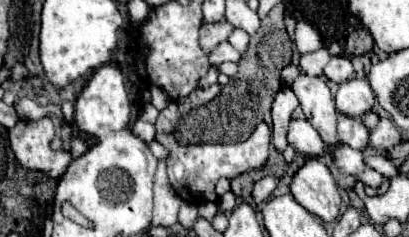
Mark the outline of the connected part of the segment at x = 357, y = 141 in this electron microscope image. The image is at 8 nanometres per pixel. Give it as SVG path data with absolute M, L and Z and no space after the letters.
M337 111L337 135L341 143L359 151L367 145L367 139L369 139L369 131L361 123L361 119L347 117L341 111Z

